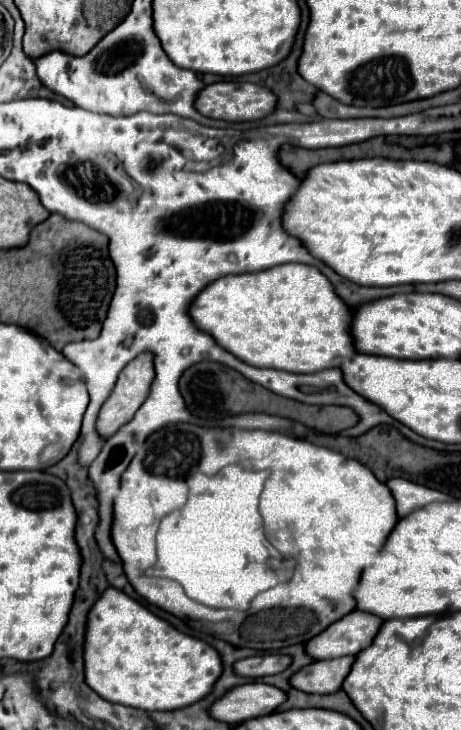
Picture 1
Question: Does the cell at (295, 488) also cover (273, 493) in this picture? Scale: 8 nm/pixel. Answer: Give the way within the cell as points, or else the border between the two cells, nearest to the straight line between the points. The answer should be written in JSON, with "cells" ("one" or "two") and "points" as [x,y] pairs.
{"cells":"one","points":[[287,496]]}

